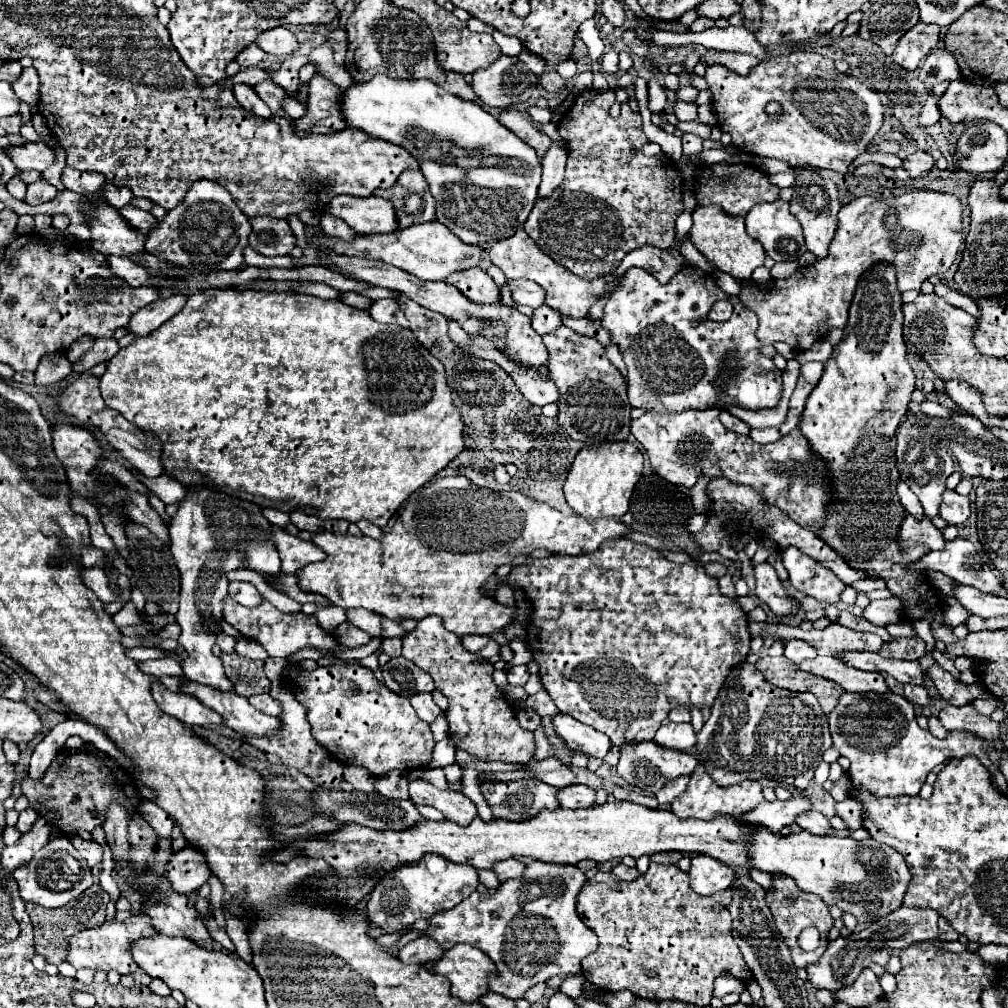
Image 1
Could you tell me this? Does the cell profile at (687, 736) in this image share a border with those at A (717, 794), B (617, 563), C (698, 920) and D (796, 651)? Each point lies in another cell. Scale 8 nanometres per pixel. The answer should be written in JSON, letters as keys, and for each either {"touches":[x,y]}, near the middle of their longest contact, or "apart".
{"A":"apart","B":{"touches":[656,730]},"C":"apart","D":"apart"}

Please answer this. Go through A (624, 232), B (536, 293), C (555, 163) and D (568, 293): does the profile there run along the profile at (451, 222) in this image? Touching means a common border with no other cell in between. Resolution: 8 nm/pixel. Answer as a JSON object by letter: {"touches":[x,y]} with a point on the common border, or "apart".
{"A":{"touches":[529,212]},"B":"apart","C":{"touches":[540,178]},"D":{"touches":[508,236]}}

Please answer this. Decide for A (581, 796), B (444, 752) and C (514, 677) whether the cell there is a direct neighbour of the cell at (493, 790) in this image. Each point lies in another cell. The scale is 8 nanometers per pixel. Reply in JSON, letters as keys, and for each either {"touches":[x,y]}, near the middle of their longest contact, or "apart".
{"A":{"touches":[556,798]},"B":"apart","C":"apart"}

